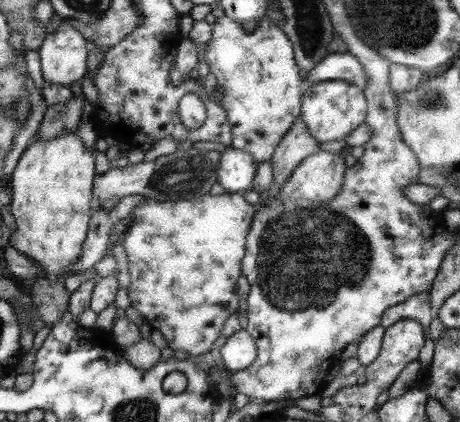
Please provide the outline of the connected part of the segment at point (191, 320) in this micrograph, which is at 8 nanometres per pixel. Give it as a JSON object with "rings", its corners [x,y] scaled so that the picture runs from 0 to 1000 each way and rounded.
{"rings":[[[526,455],[452,457],[417,474],[391,476],[354,476],[320,469],[317,476],[311,476],[311,481],[298,486],[287,498],[283,509],[287,531],[272,550],[274,564],[265,576],[278,609],[283,647],[283,675],[276,682],[276,697],[287,713],[285,725],[304,737],[309,751],[322,761],[330,780],[341,780],[352,789],[363,808],[365,822],[372,822],[376,829],[391,827],[391,832],[404,832],[413,844],[454,836],[465,808],[478,799],[478,782],[487,775],[491,758],[517,737],[522,706],[515,697],[515,666],[522,661],[522,647],[526,647],[522,642],[522,628],[528,628],[526,609],[533,607],[530,600],[537,600],[535,562],[539,562],[539,543],[543,543],[543,528],[550,528],[559,498]]]}

